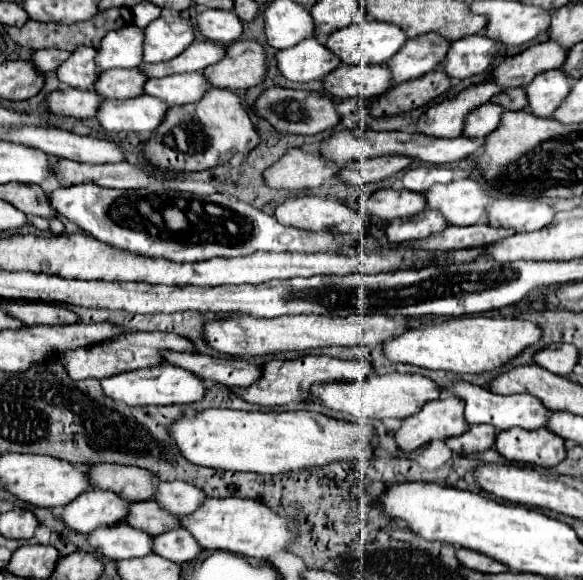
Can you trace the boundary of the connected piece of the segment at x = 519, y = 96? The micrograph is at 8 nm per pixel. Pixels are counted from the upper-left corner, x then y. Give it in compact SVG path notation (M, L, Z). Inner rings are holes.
M508 88L508 90L502 90L500 94L492 96L492 102L498 104L498 106L502 106L504 110L524 110L528 106L524 88Z

